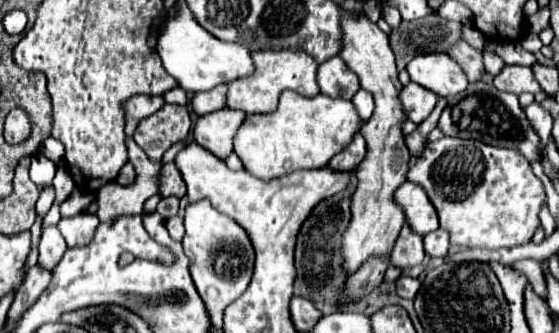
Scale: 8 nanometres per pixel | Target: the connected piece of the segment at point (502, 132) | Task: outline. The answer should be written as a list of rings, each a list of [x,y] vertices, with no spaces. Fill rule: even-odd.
[[[478,80],[468,84],[466,92],[456,94],[444,108],[438,128],[444,132],[444,136],[456,136],[456,138],[474,138],[484,140],[490,146],[502,146],[522,152],[522,156],[528,162],[542,162],[542,142],[536,130],[532,128],[530,120],[526,118],[524,110],[520,108],[514,94],[506,94],[494,88],[492,80]]]

